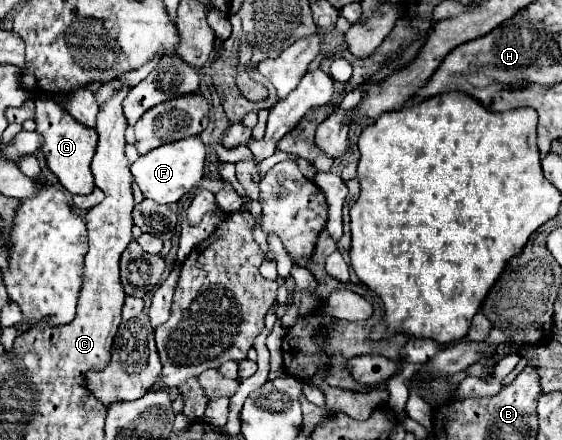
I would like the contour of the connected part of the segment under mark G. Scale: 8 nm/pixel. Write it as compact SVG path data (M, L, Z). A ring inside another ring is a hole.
M37 97L35 105L37 105L37 111L35 111L37 129L35 131L39 135L43 135L43 139L45 139L45 145L43 145L41 151L45 153L49 169L57 175L59 183L71 195L75 195L73 197L73 205L77 209L85 209L87 211L87 209L95 207L97 203L103 201L103 191L99 191L99 187L95 187L93 175L91 175L91 167L89 167L91 159L95 155L95 149L97 149L97 131L91 129L91 127L81 125L79 121L75 121L57 101L53 101L49 97Z

